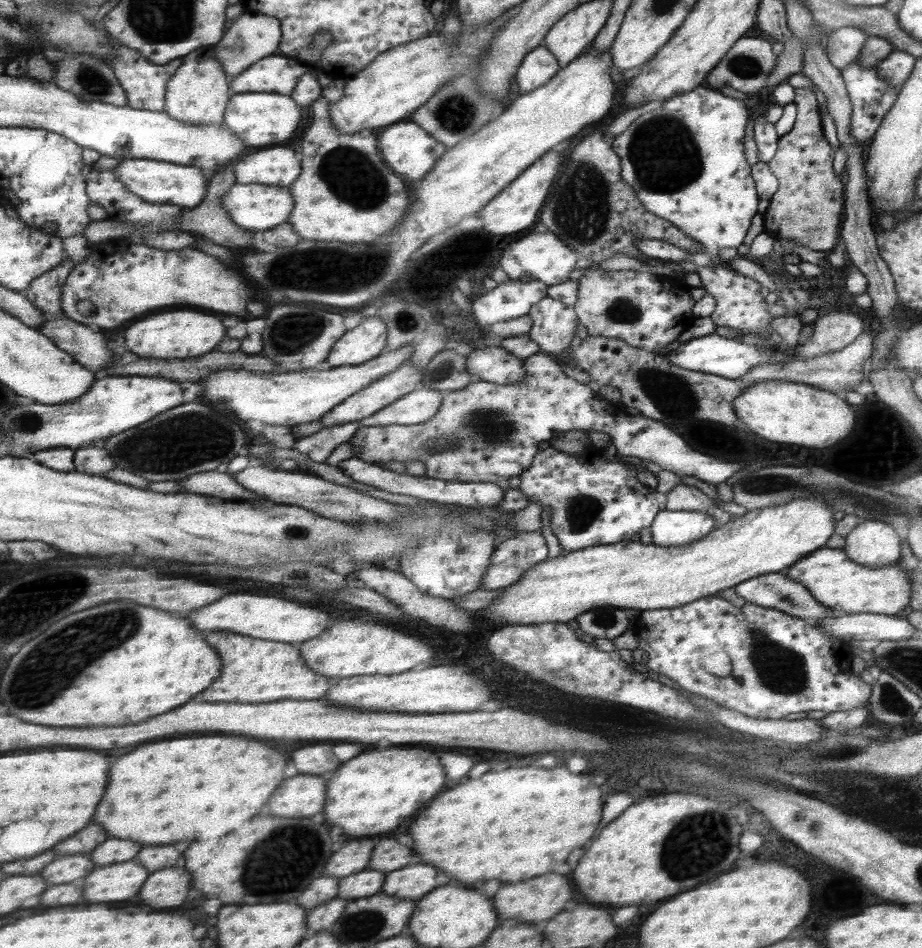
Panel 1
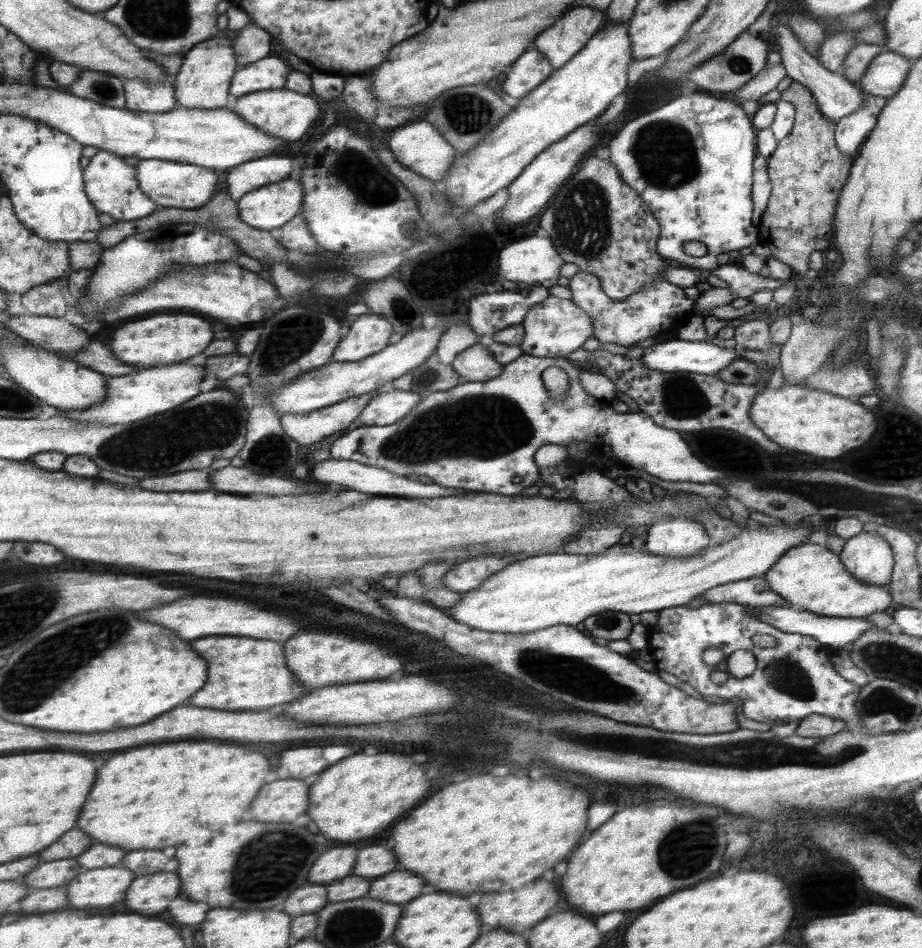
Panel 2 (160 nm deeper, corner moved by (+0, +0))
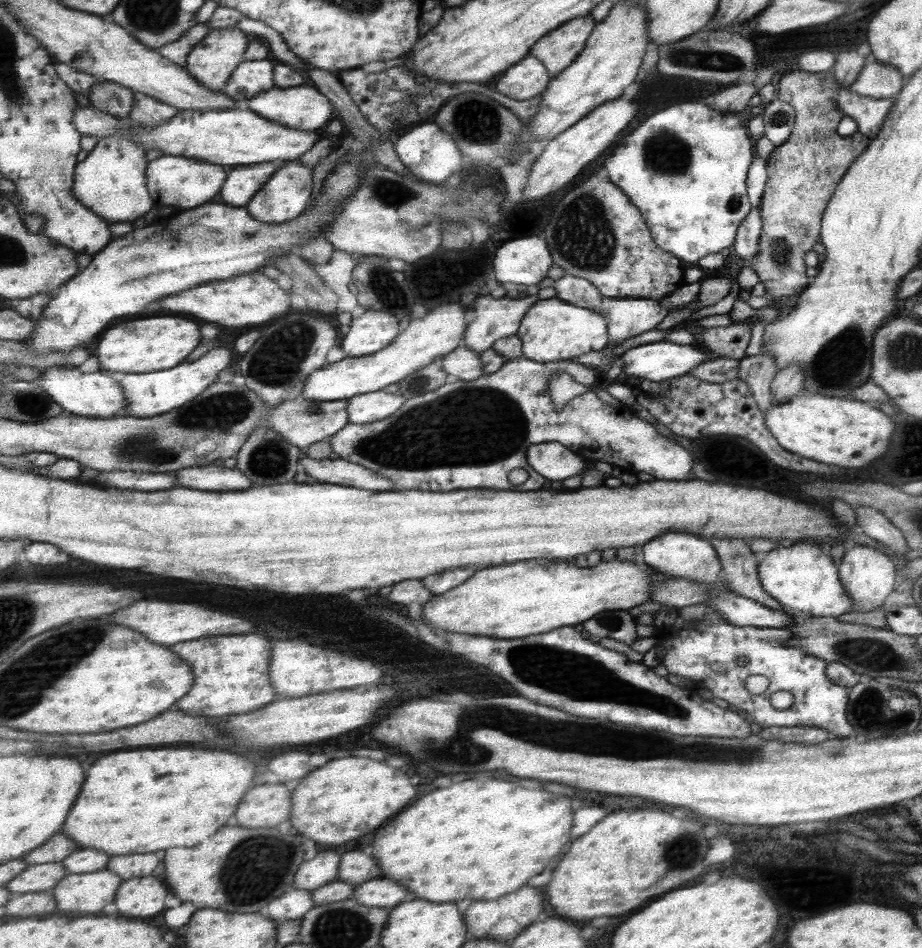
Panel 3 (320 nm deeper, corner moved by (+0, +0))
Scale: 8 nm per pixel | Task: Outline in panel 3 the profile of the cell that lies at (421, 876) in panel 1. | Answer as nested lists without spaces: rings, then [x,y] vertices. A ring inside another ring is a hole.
[[[371,880],[359,886],[359,902],[365,906],[393,908],[397,906],[409,892],[393,880]]]

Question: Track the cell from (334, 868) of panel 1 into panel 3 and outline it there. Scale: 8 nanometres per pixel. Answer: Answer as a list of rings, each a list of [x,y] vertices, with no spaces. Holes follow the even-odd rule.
[[[321,852],[317,858],[303,862],[295,877],[295,888],[314,891],[338,880],[341,856],[337,852]]]

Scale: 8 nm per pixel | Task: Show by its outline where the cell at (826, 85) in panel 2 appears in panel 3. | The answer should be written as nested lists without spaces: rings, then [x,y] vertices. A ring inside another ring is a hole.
[[[835,84],[835,94],[837,94],[836,103],[840,108],[840,111],[844,116],[854,119],[857,123],[858,134],[864,135],[867,140],[873,140],[877,133],[881,130],[884,117],[889,114],[892,104],[894,103],[894,97],[886,99],[875,99],[869,97],[861,97],[855,92],[851,92],[850,88],[839,87]]]

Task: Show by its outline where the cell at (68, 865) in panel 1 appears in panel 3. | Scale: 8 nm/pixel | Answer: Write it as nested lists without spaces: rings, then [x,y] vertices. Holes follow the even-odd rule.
[[[37,864],[29,866],[21,876],[11,880],[7,888],[17,894],[27,892],[43,892],[55,888],[67,876],[63,864]]]

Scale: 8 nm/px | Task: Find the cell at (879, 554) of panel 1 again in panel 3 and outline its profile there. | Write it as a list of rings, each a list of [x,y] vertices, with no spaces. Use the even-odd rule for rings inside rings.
[[[850,545],[837,562],[837,568],[838,578],[845,587],[846,594],[853,599],[855,612],[869,612],[888,604],[888,594],[895,589],[897,584],[897,568],[894,566],[894,561],[887,555],[873,547]]]

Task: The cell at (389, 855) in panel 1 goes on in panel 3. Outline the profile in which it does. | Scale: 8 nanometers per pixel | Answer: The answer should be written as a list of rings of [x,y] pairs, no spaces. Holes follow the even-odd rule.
[[[347,852],[343,856],[343,866],[339,866],[339,881],[355,885],[359,880],[359,884],[363,884],[377,876],[381,876],[381,870],[375,864],[373,856],[367,856],[363,852]]]

